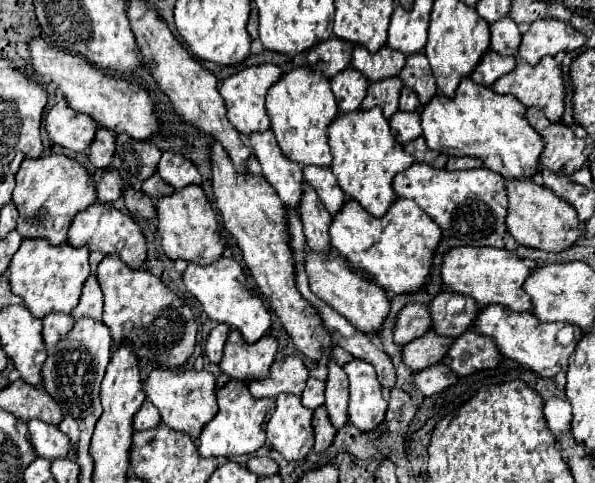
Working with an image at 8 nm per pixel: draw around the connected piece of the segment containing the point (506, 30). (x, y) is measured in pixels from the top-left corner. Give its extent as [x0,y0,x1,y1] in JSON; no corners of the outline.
[490,16,520,56]

